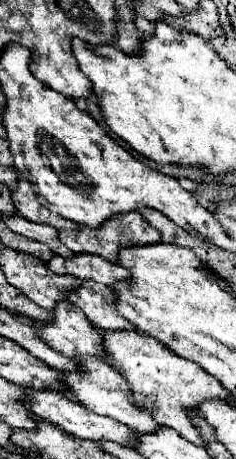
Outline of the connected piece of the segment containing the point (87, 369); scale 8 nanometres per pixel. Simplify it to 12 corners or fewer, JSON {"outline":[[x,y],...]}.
{"outline":[[99,357],[61,373],[87,409],[137,429],[161,427],[131,397],[127,379]]}

